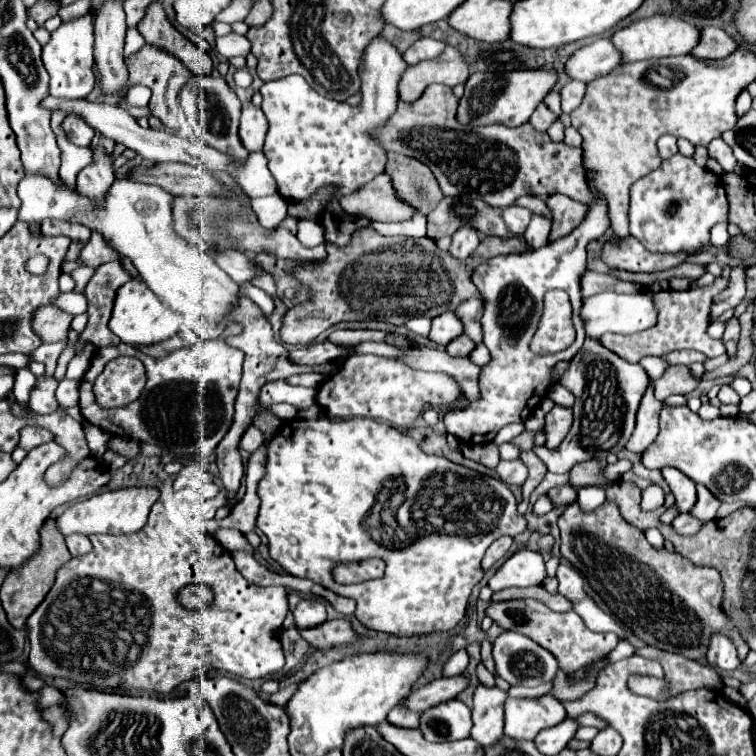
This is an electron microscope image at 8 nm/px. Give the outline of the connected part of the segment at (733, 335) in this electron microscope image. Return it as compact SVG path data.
M736 317L731 318L728 321L728 327L726 327L726 333L724 333L724 343L726 343L726 353L732 357L736 353L736 343L740 337L740 324Z

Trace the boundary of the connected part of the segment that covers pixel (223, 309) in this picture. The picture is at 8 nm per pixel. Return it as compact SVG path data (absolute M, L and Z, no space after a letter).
M26 173L24 179L18 183L18 197L22 199L20 215L18 219L24 221L36 221L42 223L44 219L60 219L68 223L78 223L88 227L90 231L98 233L108 245L112 245L122 257L130 259L136 271L140 273L140 279L148 283L148 287L176 313L182 313L184 317L190 319L202 319L206 323L222 321L222 317L236 305L238 299L238 285L228 279L228 275L200 249L190 247L184 239L180 239L174 229L170 227L172 223L172 195L168 191L156 187L156 185L146 185L146 183L130 183L128 179L114 181L104 195L102 201L94 201L90 197L80 195L76 189L70 189L64 179L52 179L48 175L38 175L38 173Z

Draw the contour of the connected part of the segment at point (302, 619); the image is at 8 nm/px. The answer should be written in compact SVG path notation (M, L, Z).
M302 599L292 615L298 629L310 629L326 621L326 609L320 599Z

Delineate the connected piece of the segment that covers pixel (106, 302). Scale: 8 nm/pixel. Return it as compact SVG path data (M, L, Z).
M110 261L96 269L88 287L88 321L86 329L80 333L80 339L86 339L92 345L118 345L120 339L108 329L108 322L114 307L114 297L120 285L128 283L132 277L124 269L122 261Z

